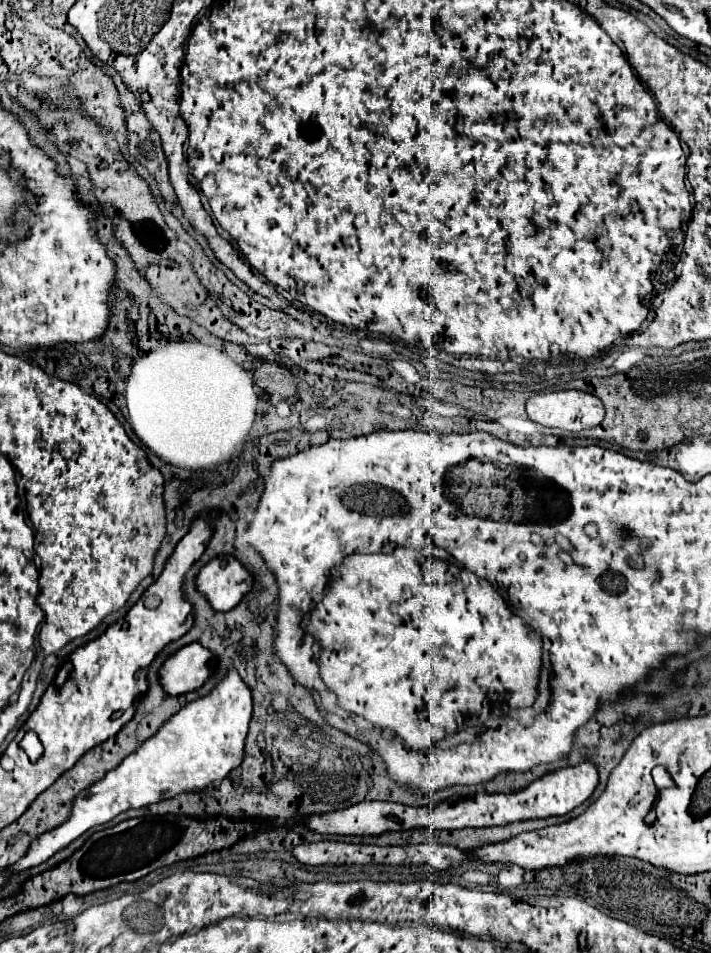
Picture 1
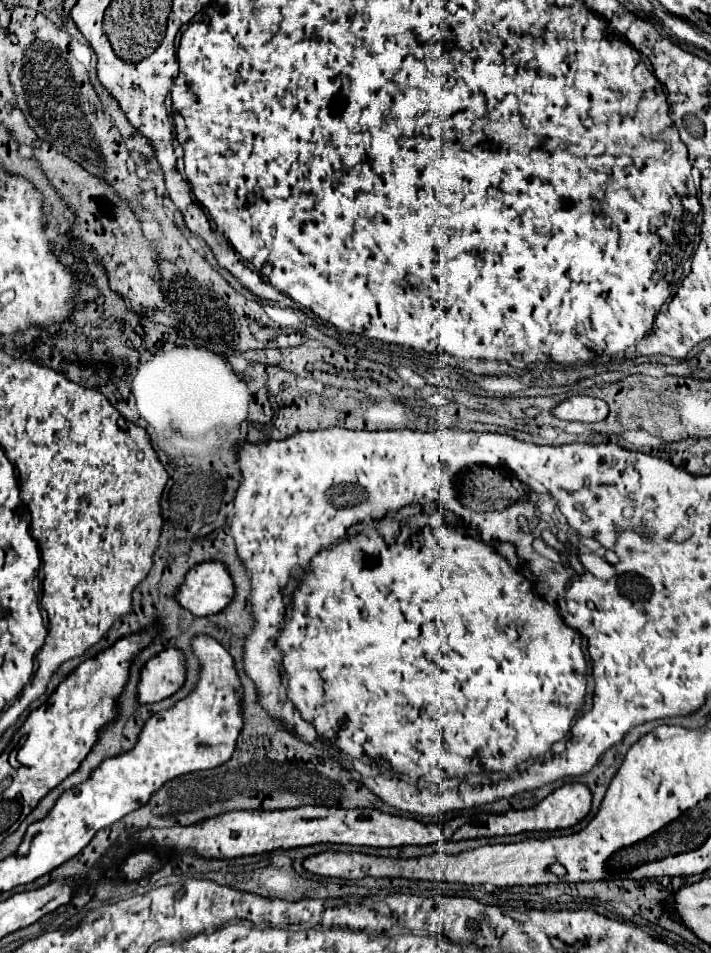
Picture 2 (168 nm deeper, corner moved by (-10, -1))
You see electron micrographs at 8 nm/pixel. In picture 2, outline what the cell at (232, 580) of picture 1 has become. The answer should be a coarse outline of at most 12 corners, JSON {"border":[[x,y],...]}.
{"border":[[221,562],[185,574],[177,602],[195,616],[221,612],[235,594]]}

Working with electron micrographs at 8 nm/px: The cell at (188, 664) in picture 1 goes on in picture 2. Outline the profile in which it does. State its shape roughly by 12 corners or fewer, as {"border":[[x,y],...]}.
{"border":[[163,650],[141,668],[137,702],[159,702],[185,680],[183,654]]}

